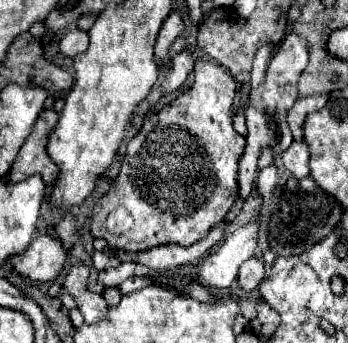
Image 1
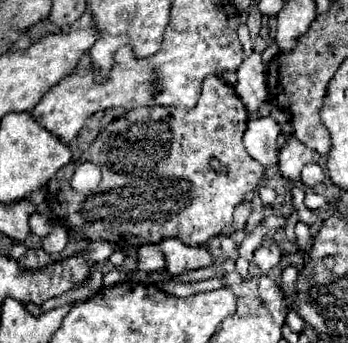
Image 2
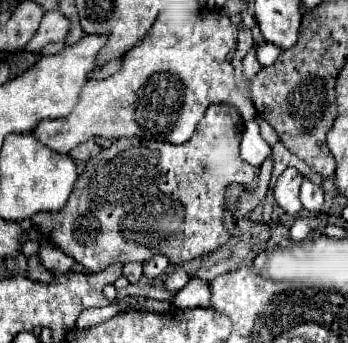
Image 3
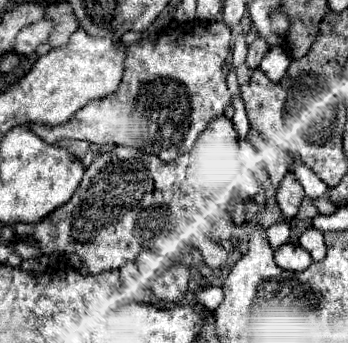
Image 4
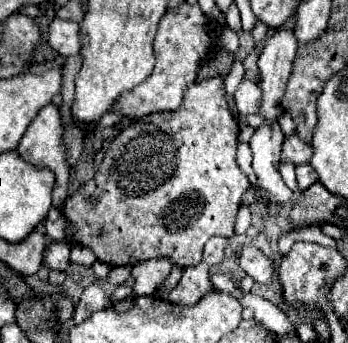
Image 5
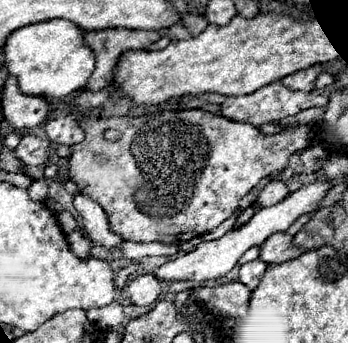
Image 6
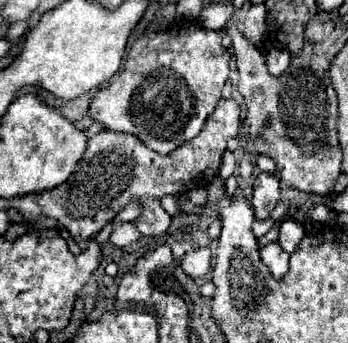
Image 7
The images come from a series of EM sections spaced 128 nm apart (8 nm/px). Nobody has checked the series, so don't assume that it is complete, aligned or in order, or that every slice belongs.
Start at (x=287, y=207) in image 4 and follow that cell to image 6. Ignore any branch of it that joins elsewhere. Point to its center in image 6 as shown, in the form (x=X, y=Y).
(x=279, y=248)

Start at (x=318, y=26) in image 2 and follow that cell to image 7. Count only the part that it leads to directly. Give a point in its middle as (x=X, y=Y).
(x=293, y=118)

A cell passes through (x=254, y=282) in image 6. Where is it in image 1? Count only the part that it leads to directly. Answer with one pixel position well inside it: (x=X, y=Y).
(x=296, y=159)

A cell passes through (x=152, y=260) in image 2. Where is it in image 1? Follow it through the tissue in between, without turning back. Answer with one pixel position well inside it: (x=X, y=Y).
(x=164, y=258)

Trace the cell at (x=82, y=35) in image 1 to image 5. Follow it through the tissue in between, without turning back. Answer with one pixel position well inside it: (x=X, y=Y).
(x=64, y=35)

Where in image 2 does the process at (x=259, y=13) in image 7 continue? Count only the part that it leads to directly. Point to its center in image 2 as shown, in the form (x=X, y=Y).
(x=252, y=90)

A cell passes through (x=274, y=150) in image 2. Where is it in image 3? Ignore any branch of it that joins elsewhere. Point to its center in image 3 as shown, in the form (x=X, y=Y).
(x=254, y=149)

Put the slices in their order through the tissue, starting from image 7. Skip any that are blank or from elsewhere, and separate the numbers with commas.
7, 4, 3, 2, 5, 6, 1

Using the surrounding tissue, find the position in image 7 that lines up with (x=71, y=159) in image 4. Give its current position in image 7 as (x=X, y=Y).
(x=63, y=136)

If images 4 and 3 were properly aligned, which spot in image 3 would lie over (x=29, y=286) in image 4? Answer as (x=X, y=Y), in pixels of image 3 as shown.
(x=33, y=282)

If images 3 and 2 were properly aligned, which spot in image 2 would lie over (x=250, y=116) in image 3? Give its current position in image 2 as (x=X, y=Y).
(x=255, y=101)

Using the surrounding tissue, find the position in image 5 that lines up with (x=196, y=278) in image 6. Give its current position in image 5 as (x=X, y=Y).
(x=274, y=215)

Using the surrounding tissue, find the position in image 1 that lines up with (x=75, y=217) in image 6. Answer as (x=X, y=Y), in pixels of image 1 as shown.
(x=154, y=279)

